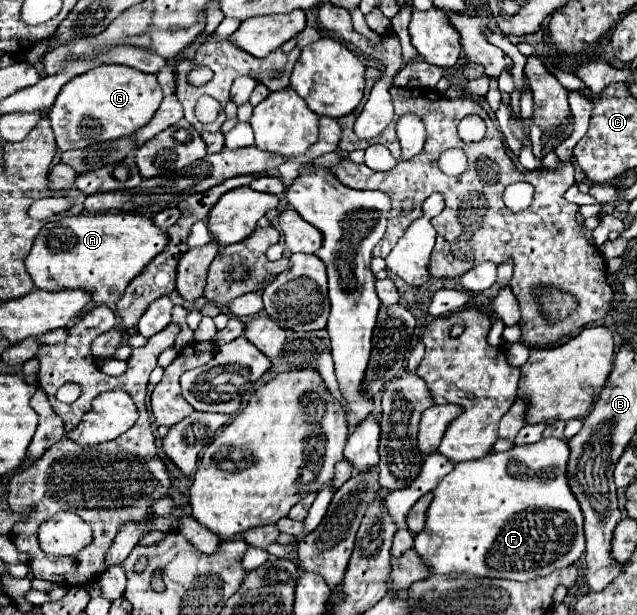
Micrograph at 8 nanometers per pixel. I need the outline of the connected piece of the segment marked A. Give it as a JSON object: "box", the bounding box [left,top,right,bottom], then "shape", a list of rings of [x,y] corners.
{"box":[26,214,166,306],"shape":[[[80,214],[80,216],[66,216],[56,222],[48,222],[40,236],[36,238],[28,258],[26,258],[26,270],[32,276],[32,282],[40,290],[74,290],[80,288],[84,292],[90,292],[92,300],[96,304],[108,304],[114,306],[114,302],[120,300],[126,286],[136,278],[148,262],[164,250],[166,246],[166,234],[152,224],[150,218],[138,216],[138,214]]]}

